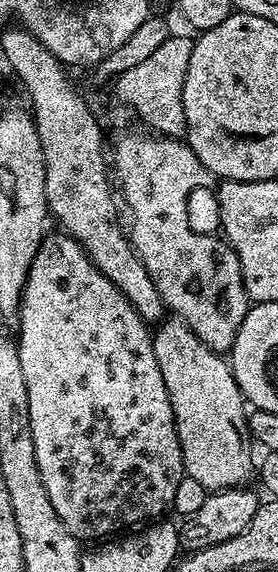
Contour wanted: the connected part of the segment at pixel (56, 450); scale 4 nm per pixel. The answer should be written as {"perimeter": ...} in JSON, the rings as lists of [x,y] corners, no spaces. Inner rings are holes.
{"perimeter":[[[68,234],[60,235],[46,235],[35,254],[35,262],[31,262],[31,270],[27,274],[27,282],[21,295],[21,336],[16,337],[17,353],[19,366],[23,366],[23,378],[27,381],[27,406],[31,406],[31,438],[35,438],[35,462],[39,466],[39,478],[43,478],[43,490],[47,490],[47,498],[51,498],[55,514],[59,514],[63,526],[67,526],[67,530],[77,541],[105,542],[118,534],[160,521],[172,509],[175,490],[186,476],[185,467],[167,386],[163,386],[163,374],[159,374],[159,362],[155,358],[150,325],[141,319],[135,306],[127,302],[115,282],[107,279],[94,266],[91,258],[79,246],[79,242]]]}

